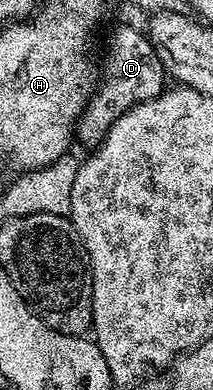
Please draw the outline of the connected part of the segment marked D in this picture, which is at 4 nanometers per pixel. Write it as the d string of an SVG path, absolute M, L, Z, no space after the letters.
M134 26L115 28L114 35L106 46L106 59L100 62L100 78L101 74L102 83L97 83L96 92L91 94L86 111L78 119L76 127L77 141L82 141L89 148L96 148L101 144L120 115L136 104L147 102L161 94L168 82L149 37L143 31L141 34Z

